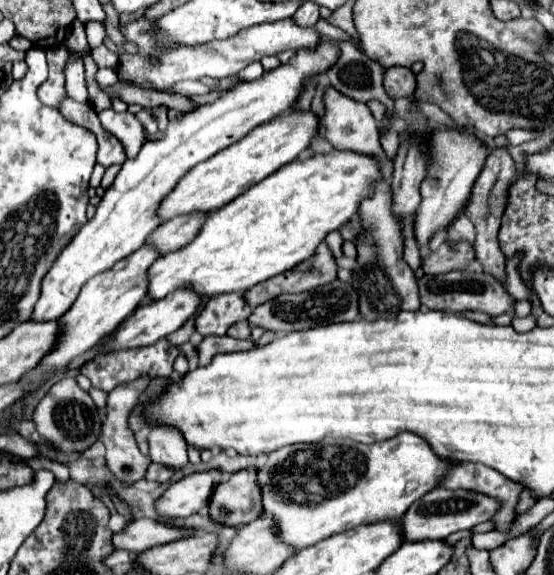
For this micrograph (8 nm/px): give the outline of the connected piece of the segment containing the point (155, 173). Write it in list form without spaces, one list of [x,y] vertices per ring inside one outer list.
[[[321,40],[321,44],[317,44],[317,48],[305,48],[305,52],[297,52],[293,56],[293,60],[289,60],[289,64],[281,64],[275,70],[263,72],[263,76],[257,78],[257,80],[237,84],[233,90],[221,94],[215,102],[203,104],[203,106],[199,106],[199,108],[195,108],[191,112],[179,114],[177,118],[169,120],[169,126],[167,126],[163,138],[145,142],[135,158],[125,160],[125,164],[121,166],[121,172],[115,178],[115,182],[111,184],[111,188],[107,188],[105,196],[101,198],[101,204],[97,206],[97,214],[79,230],[79,234],[67,244],[65,252],[61,252],[61,256],[51,266],[51,270],[45,274],[43,284],[41,284],[41,298],[35,304],[31,320],[55,320],[55,318],[61,318],[71,308],[71,304],[77,300],[77,296],[79,296],[79,292],[81,292],[81,288],[83,288],[83,284],[87,280],[91,280],[99,272],[109,270],[115,262],[123,260],[125,256],[129,256],[131,252],[135,252],[137,248],[141,248],[145,244],[145,236],[149,236],[149,232],[153,232],[153,228],[157,228],[157,224],[161,224],[161,220],[157,216],[157,208],[159,208],[161,200],[177,186],[177,182],[193,166],[197,166],[199,162],[209,160],[211,156],[215,156],[223,148],[239,142],[255,126],[259,126],[263,122],[269,122],[275,116],[291,110],[293,104],[297,102],[297,98],[301,96],[301,92],[305,88],[305,82],[309,78],[313,78],[313,76],[325,74],[331,68],[331,64],[339,60],[339,56],[341,56],[341,52],[339,52],[337,42]]]

